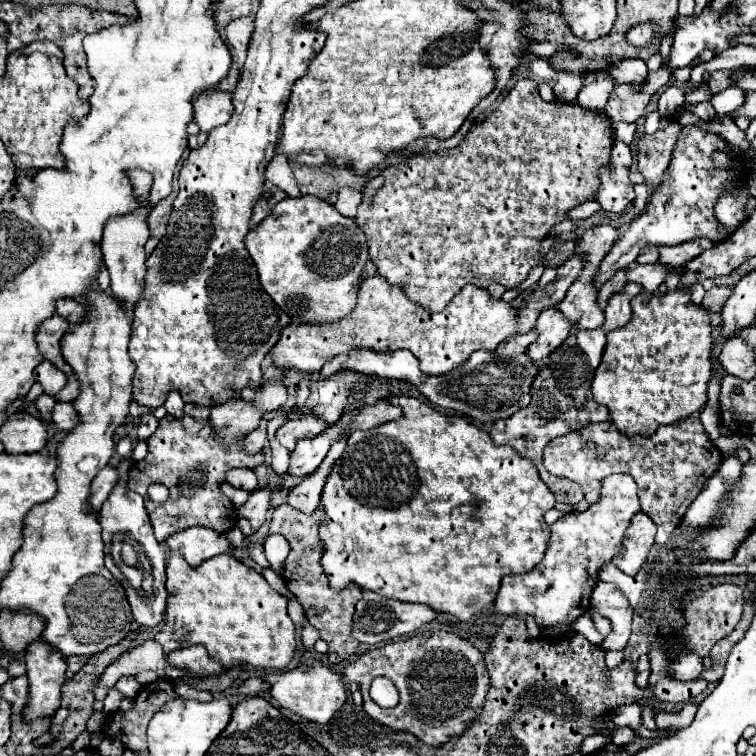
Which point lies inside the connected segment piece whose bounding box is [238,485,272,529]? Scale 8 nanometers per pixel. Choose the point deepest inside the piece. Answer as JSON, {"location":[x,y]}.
{"location":[256,510]}

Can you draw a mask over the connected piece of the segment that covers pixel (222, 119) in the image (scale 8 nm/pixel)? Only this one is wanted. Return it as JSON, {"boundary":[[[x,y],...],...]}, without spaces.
{"boundary":[[[212,87],[212,91],[200,91],[200,95],[196,95],[192,105],[194,105],[194,123],[206,133],[218,125],[228,123],[234,111],[230,93],[218,87]]]}

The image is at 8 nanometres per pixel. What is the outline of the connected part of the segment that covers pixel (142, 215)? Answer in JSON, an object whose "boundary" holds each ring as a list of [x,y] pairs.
{"boundary":[[[132,169],[132,171],[128,171],[128,179],[132,183],[136,199],[140,201],[140,209],[128,213],[128,215],[116,215],[116,217],[108,219],[108,223],[104,225],[102,255],[104,255],[104,263],[106,263],[110,279],[112,279],[112,283],[110,283],[112,293],[130,311],[136,305],[136,301],[142,297],[142,291],[144,291],[144,277],[146,277],[144,245],[150,237],[150,229],[148,229],[148,213],[150,213],[148,191],[152,187],[152,175],[148,175],[148,171],[142,171],[142,169]]]}

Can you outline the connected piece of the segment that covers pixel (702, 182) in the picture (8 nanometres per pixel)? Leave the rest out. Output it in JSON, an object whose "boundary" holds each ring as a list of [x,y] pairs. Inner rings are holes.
{"boundary":[[[696,125],[682,127],[680,139],[676,141],[676,147],[672,151],[672,163],[664,173],[664,183],[660,183],[660,187],[652,191],[646,209],[630,223],[626,233],[614,243],[610,253],[604,257],[596,273],[596,287],[602,287],[616,271],[630,267],[644,245],[680,245],[684,241],[700,237],[706,237],[716,243],[730,235],[724,227],[718,227],[714,205],[724,191],[736,187],[740,175],[744,175],[748,169],[740,157],[730,159],[728,167],[714,165],[712,155],[716,151],[724,151],[726,145],[728,143],[712,131],[706,131]]]}

